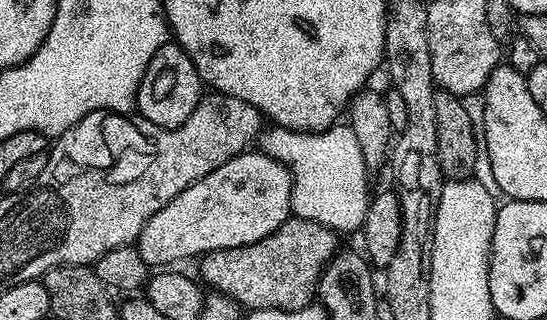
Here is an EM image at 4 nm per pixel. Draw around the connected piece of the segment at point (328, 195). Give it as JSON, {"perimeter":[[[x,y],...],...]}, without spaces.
{"perimeter":[[[335,123],[322,133],[297,133],[291,129],[266,127],[256,145],[261,152],[289,168],[294,180],[290,211],[295,217],[338,231],[346,213],[346,201],[367,200],[366,160],[349,124]]]}

